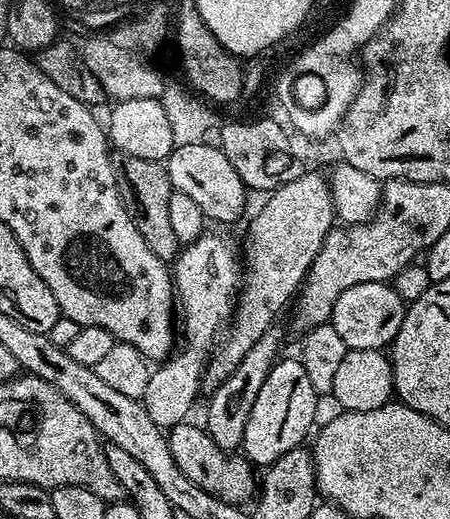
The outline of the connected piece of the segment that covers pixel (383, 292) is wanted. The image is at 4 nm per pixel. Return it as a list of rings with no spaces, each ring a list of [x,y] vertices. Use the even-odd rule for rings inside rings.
[[[383,281],[357,283],[337,298],[331,311],[330,324],[349,350],[386,349],[400,329],[406,312],[406,301],[400,298],[394,285]]]

